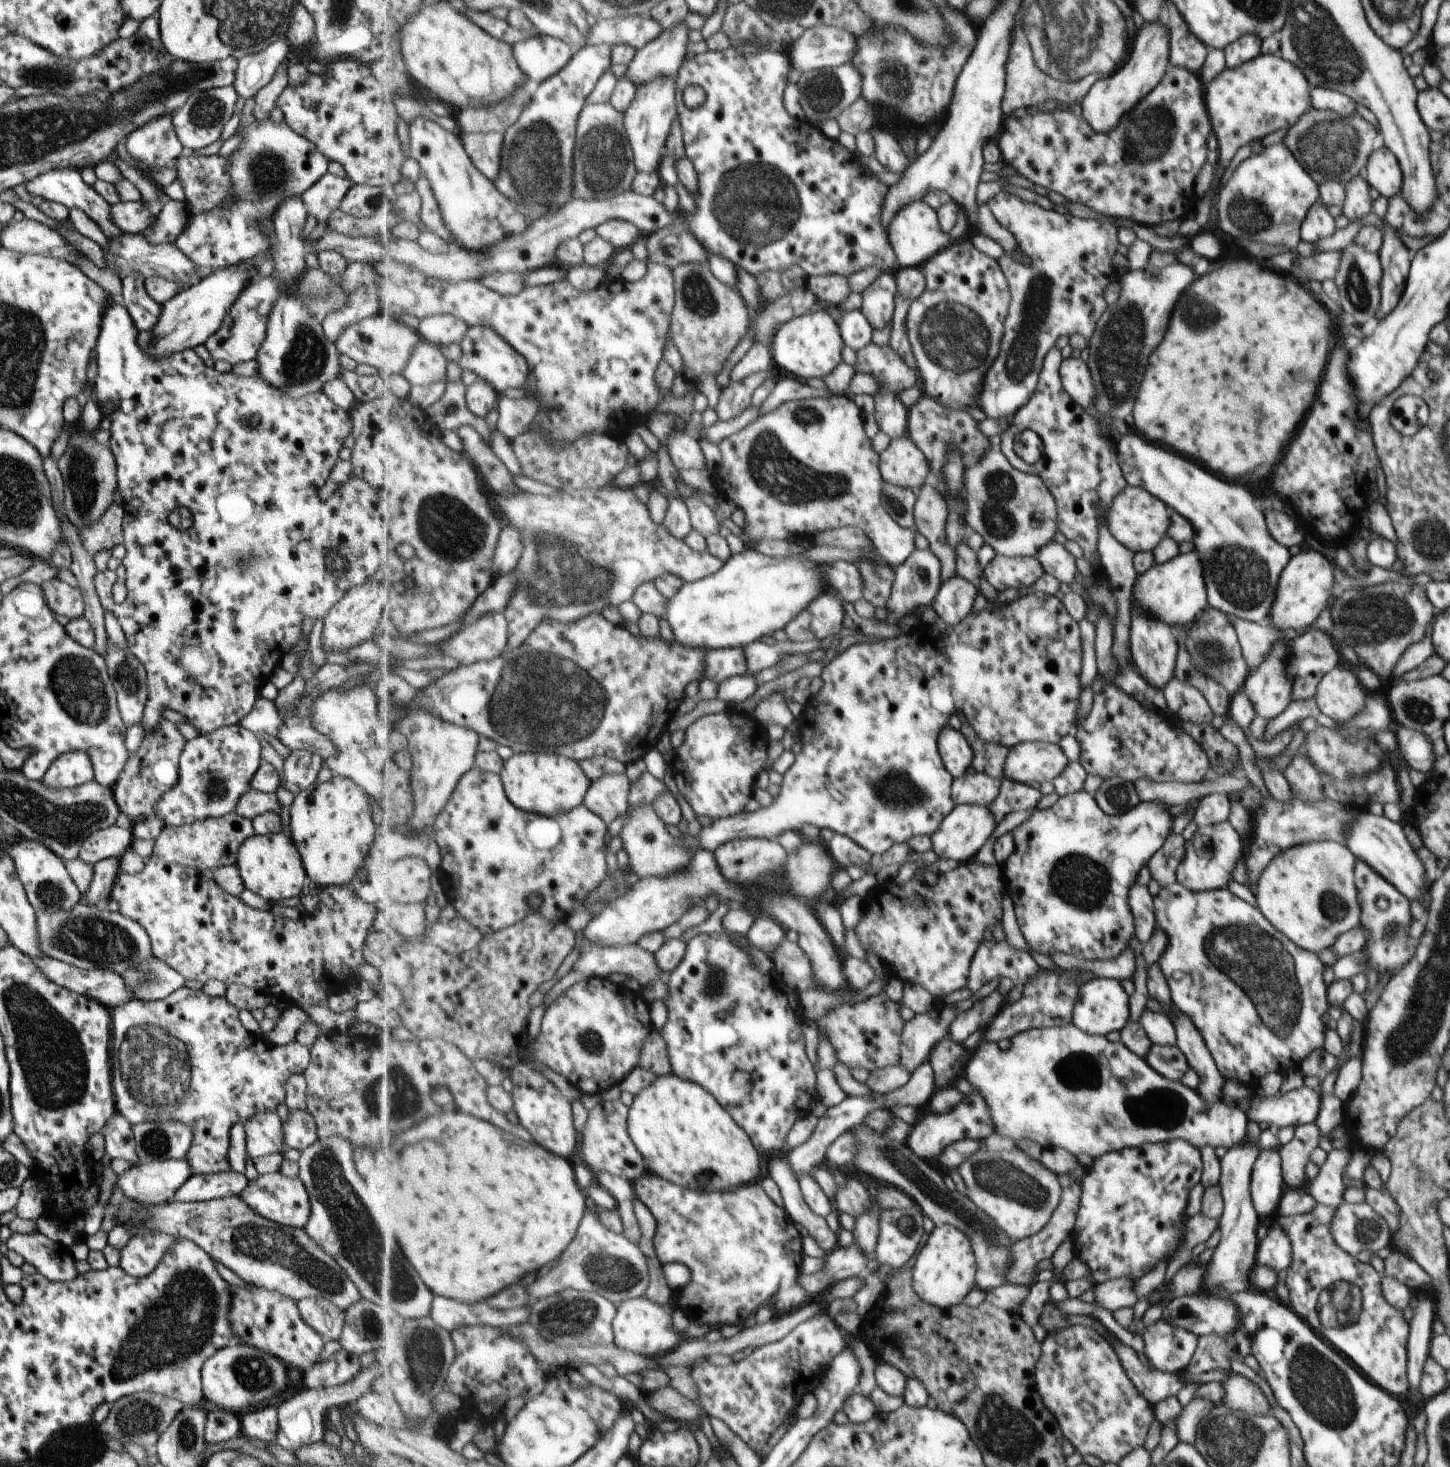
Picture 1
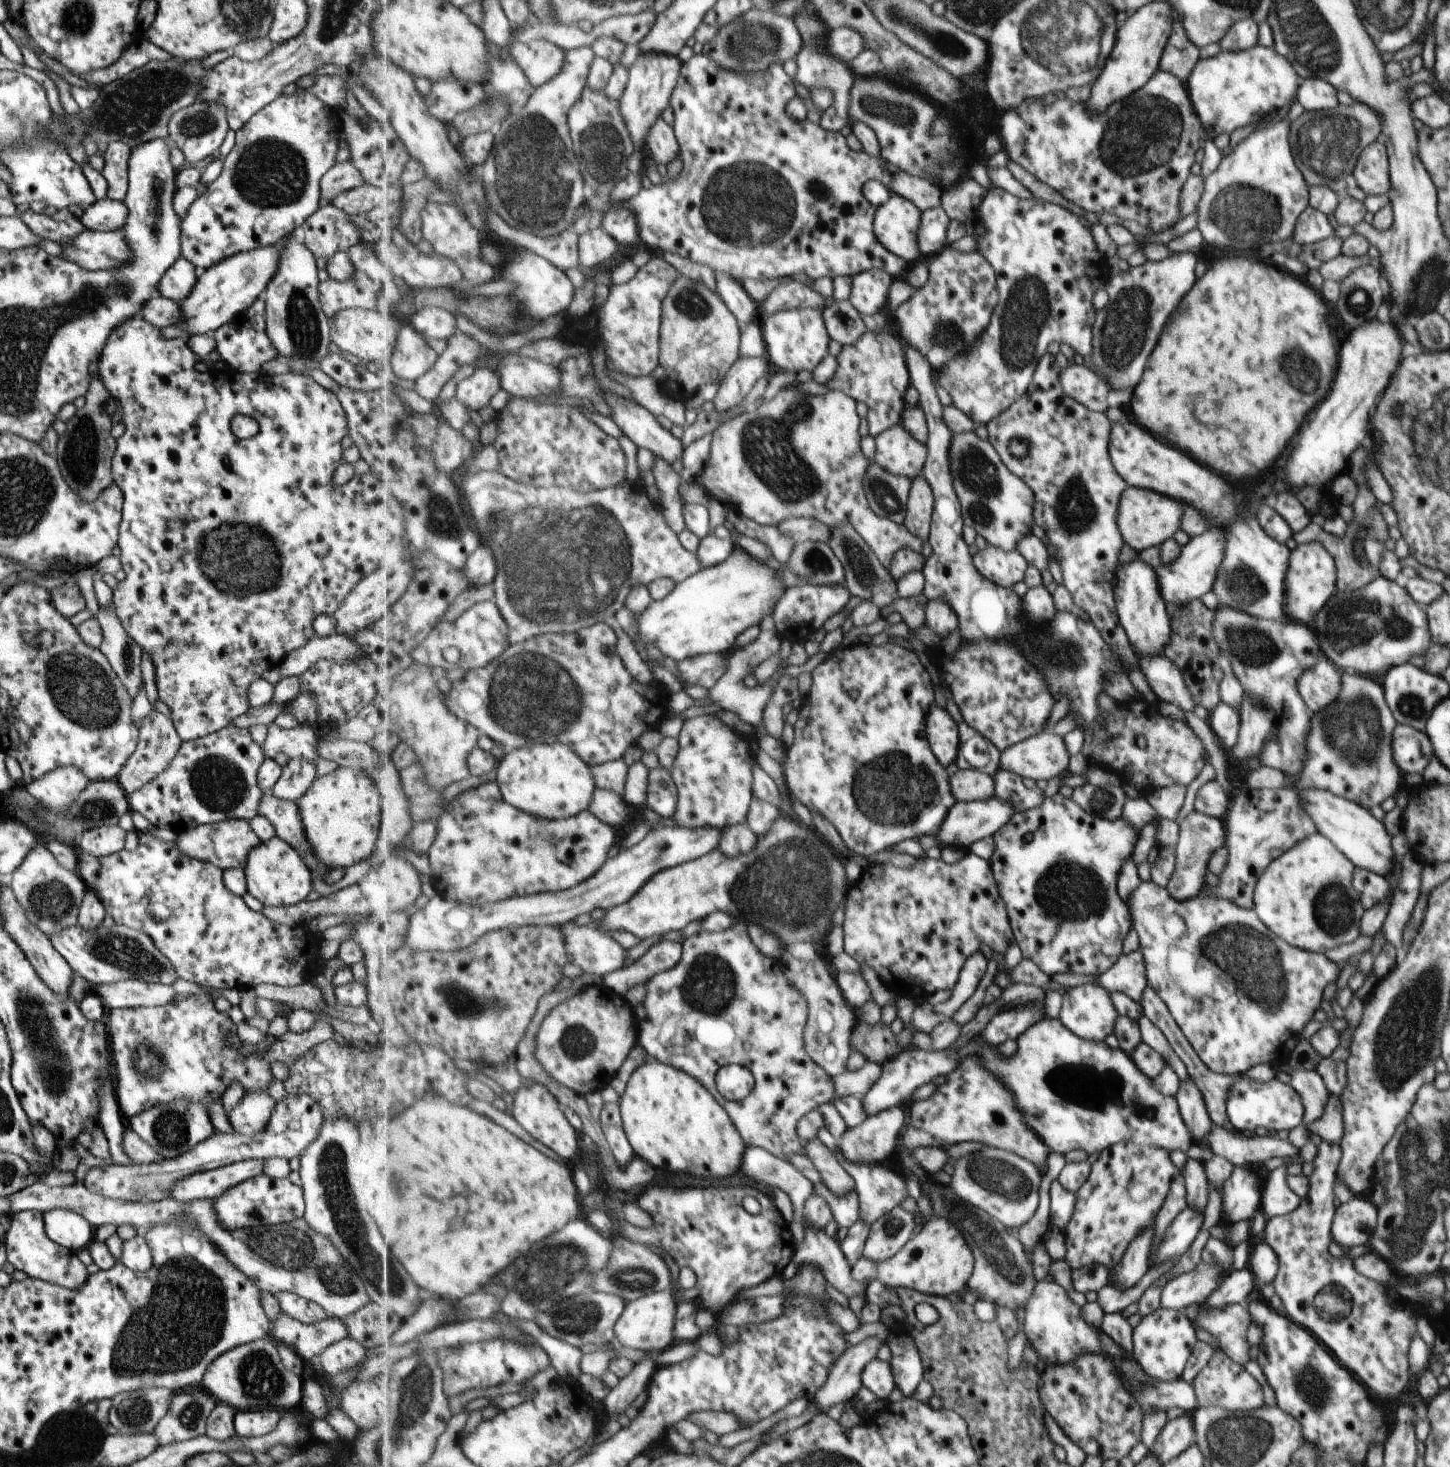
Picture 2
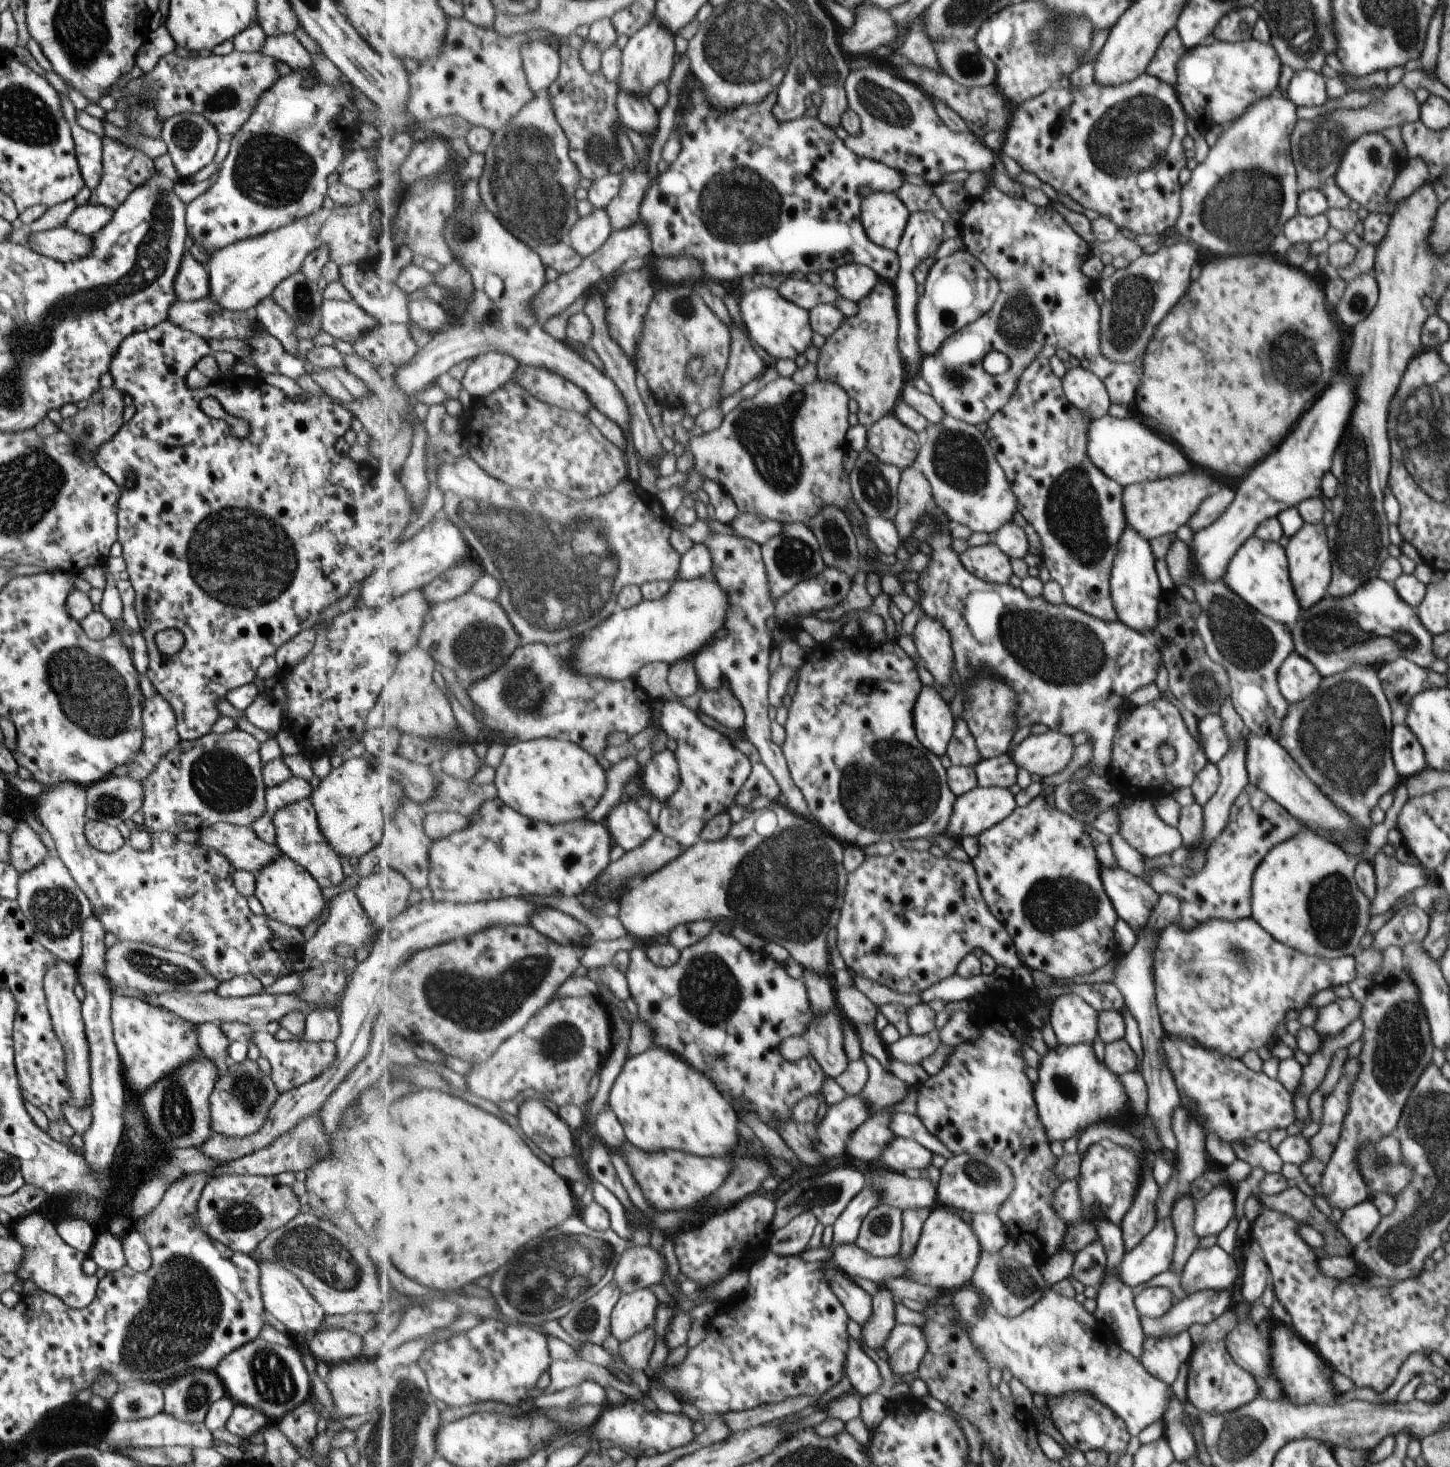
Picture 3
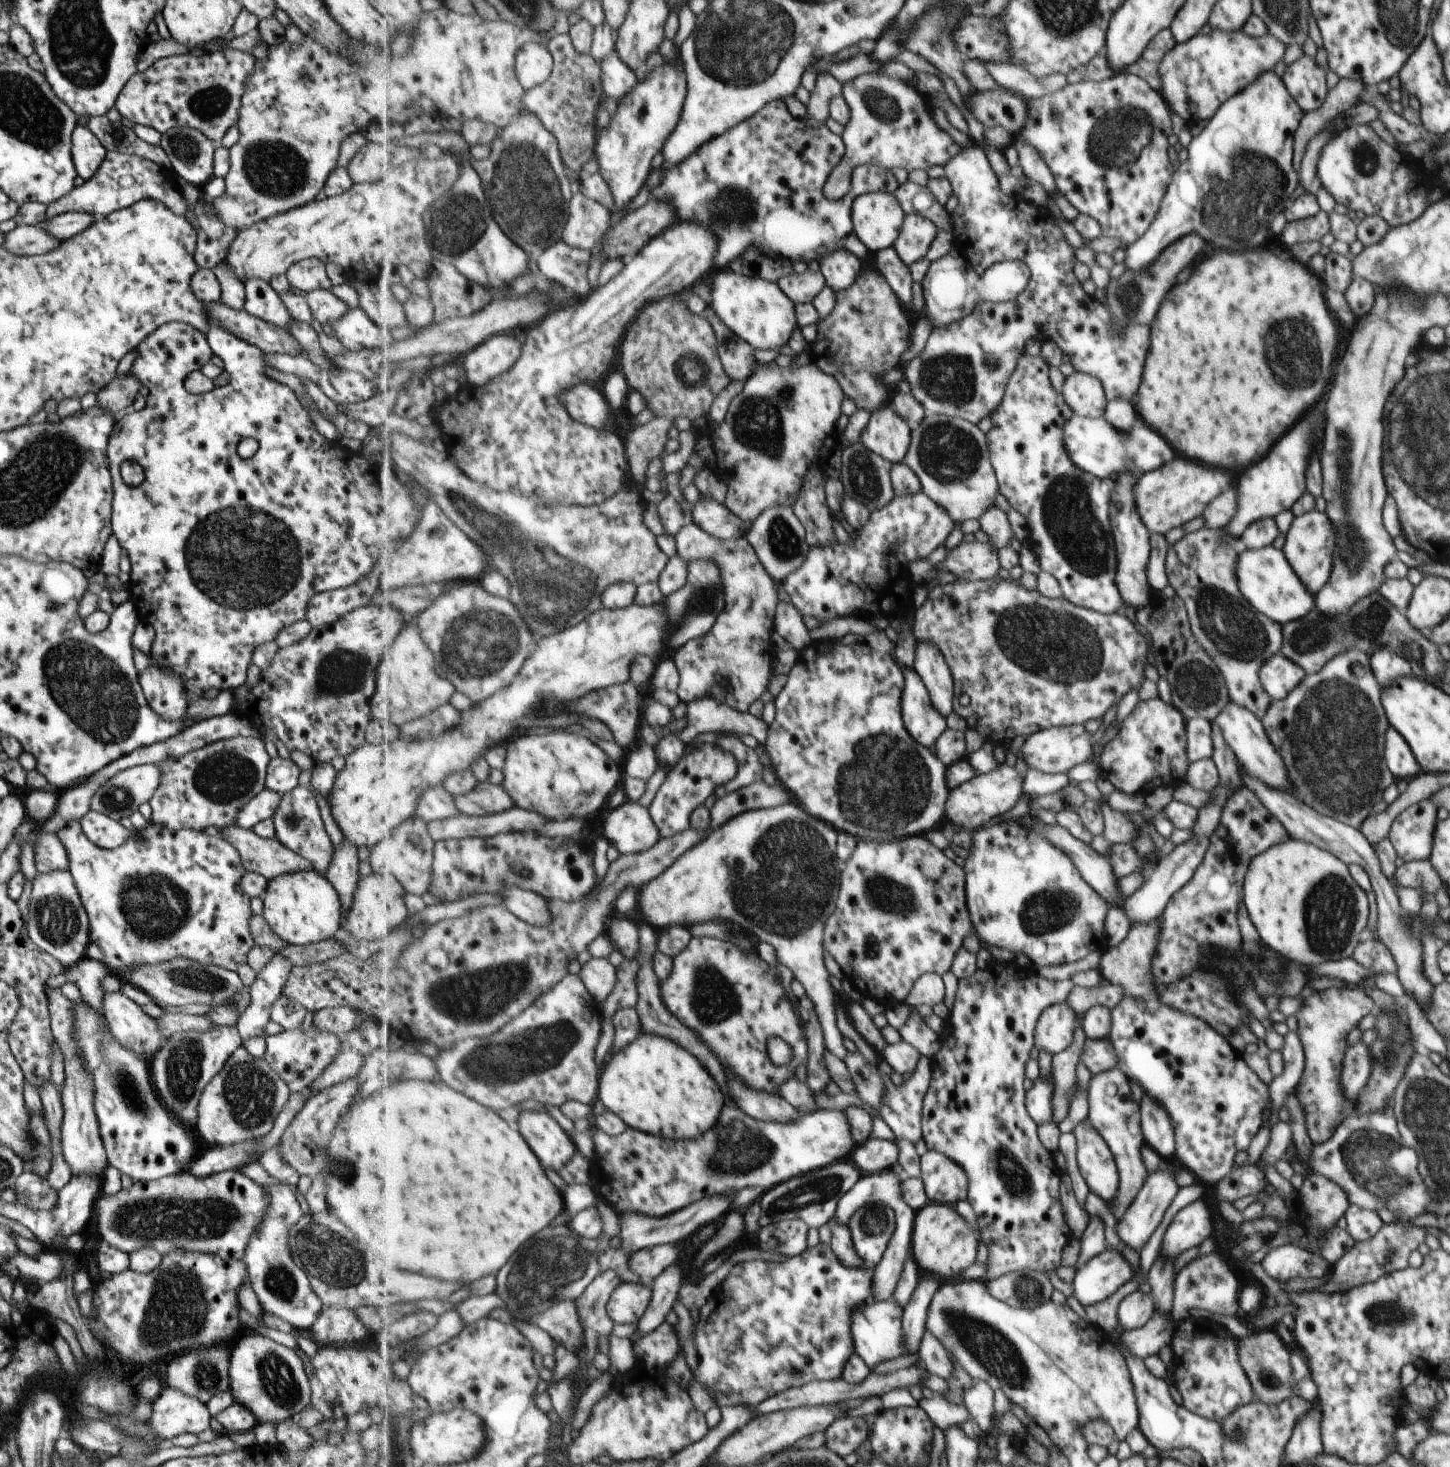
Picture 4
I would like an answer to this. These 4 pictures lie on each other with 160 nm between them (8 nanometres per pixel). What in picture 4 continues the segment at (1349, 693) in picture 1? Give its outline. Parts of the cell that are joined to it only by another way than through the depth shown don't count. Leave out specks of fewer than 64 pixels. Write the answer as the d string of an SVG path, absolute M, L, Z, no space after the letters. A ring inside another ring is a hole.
M1279 653L1273 654L1272 658L1267 658L1257 672L1257 678L1265 694L1268 694L1271 700L1277 701L1283 700L1293 688L1302 683L1305 677L1304 670Z

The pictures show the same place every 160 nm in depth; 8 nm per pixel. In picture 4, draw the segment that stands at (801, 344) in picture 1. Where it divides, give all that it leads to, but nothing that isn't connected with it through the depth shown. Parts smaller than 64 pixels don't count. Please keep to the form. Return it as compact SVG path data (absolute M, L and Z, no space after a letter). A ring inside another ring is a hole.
M723 270L715 276L715 286L711 292L712 300L707 305L721 322L725 322L735 334L745 339L753 349L775 350L787 345L797 324L795 302L775 282L755 276L739 276L735 272Z

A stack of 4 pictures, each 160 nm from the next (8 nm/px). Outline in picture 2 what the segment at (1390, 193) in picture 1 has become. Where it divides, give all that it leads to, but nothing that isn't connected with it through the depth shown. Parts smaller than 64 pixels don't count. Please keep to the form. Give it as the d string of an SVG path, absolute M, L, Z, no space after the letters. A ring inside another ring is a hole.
M1385 137L1368 144L1358 156L1351 174L1352 182L1355 182L1365 194L1387 194L1391 188L1389 176L1388 153L1385 146Z

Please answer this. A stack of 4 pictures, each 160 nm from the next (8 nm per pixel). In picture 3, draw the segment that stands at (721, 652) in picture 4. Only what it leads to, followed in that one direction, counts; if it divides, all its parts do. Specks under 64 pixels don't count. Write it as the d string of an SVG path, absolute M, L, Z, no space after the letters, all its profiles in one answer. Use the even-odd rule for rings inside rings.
M711 530L708 536L703 539L703 542L694 544L693 548L683 555L677 582L681 582L681 580L697 580L697 578L701 578L707 572L712 572L715 578L717 578L719 586L729 593L731 610L729 610L729 616L727 616L725 626L723 626L726 632L725 636L711 640L709 644L693 657L693 664L695 664L695 670L697 670L697 678L701 682L702 692L717 690L717 688L731 688L733 696L739 698L739 702L741 702L743 710L745 710L746 716L743 731L747 734L748 740L759 750L759 754L765 766L769 768L769 772L775 776L777 782L780 782L782 794L787 799L787 806L796 811L797 814L801 814L801 816L813 818L812 812L809 810L809 804L805 802L805 796L803 796L799 786L793 780L782 746L773 742L773 738L771 738L771 724L773 724L773 721L769 718L769 708L771 708L769 703L769 684L770 675L772 674L772 651L775 649L775 646L774 638L771 635L771 630L769 630L769 622L775 615L775 607L778 601L771 594L768 568L762 556L761 545L753 540L741 538L737 535L720 534Z

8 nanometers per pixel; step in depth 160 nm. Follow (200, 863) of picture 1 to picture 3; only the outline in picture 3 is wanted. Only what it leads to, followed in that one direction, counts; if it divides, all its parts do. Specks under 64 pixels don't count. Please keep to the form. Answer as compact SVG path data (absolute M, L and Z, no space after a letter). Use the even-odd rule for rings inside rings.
M216 823L197 832L198 844L217 850L234 869L256 873L281 856L276 845L265 844L248 826Z

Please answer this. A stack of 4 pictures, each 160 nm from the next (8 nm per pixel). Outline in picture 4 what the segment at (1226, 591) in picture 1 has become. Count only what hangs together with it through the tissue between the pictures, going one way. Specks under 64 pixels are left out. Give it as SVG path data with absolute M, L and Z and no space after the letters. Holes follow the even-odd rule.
M1075 414L1065 417L1065 425L1061 426L1063 432L1063 448L1069 460L1087 474L1098 478L1109 478L1117 474L1133 474L1139 479L1141 474L1156 470L1159 466L1173 458L1171 448L1165 444L1161 436L1149 430L1147 423L1137 417L1129 432L1117 432L1111 424L1103 418L1091 419ZM1271 545L1241 552L1237 558L1236 583L1239 584L1241 595L1257 612L1279 623L1282 628L1289 622L1304 618L1315 607L1314 596L1309 594L1301 580L1295 576L1283 551L1275 550Z

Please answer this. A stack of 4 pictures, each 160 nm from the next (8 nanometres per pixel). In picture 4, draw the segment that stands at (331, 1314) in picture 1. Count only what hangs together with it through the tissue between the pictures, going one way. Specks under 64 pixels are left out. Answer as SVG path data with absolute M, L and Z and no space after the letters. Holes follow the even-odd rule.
M281 1183L268 1185L263 1190L265 1190L265 1194L269 1194L269 1206L267 1206L267 1212L265 1212L263 1220L259 1222L257 1230L249 1236L247 1246L243 1250L241 1262L245 1264L251 1290L253 1290L263 1311L278 1316L281 1320L290 1324L294 1331L311 1330L323 1305L320 1303L319 1298L312 1293L307 1276L291 1260L289 1246L287 1246L287 1232L302 1215L297 1198L295 1198L295 1192L293 1192L291 1187Z

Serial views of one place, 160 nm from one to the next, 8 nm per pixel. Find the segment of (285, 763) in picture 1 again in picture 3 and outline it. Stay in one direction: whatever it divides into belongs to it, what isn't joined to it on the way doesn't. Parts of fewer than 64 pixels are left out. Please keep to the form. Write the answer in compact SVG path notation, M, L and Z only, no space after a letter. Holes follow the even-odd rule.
M291 776L283 784L267 789L264 796L265 811L264 814L272 815L277 810L282 809L288 804L293 804L303 799L309 799L311 794L311 784L303 778Z

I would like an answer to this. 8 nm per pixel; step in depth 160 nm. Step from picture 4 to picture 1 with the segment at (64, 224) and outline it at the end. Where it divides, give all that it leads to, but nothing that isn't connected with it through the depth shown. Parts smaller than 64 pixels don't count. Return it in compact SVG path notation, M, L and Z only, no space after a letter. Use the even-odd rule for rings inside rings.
M121 202L110 206L110 217L113 224L123 233L136 235L145 232L154 223L155 215L152 208L143 203Z

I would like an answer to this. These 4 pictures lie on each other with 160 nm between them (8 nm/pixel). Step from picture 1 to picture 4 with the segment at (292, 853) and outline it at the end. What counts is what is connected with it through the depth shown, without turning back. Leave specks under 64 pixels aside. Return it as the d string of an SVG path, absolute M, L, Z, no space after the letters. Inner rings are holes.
M312 868L297 870L291 874L283 874L267 880L261 900L263 901L262 918L265 924L284 943L307 946L341 933L343 918L341 900L335 888L322 875L316 874Z

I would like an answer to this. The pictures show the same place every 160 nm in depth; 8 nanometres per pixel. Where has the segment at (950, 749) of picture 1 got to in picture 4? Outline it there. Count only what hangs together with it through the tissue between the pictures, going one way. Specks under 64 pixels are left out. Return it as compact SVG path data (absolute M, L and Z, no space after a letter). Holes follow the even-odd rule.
M898 661L897 664L905 674L905 691L901 698L905 728L921 745L933 748L941 734L948 730L947 720L933 706L929 690L915 668L903 666Z

